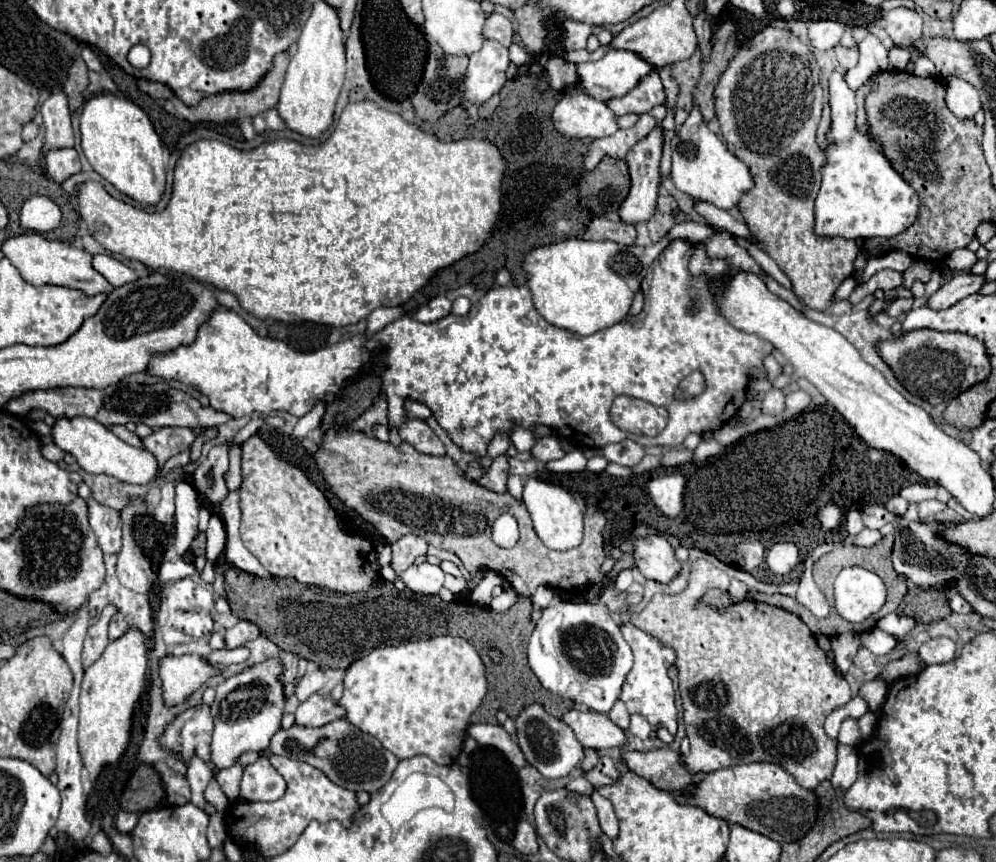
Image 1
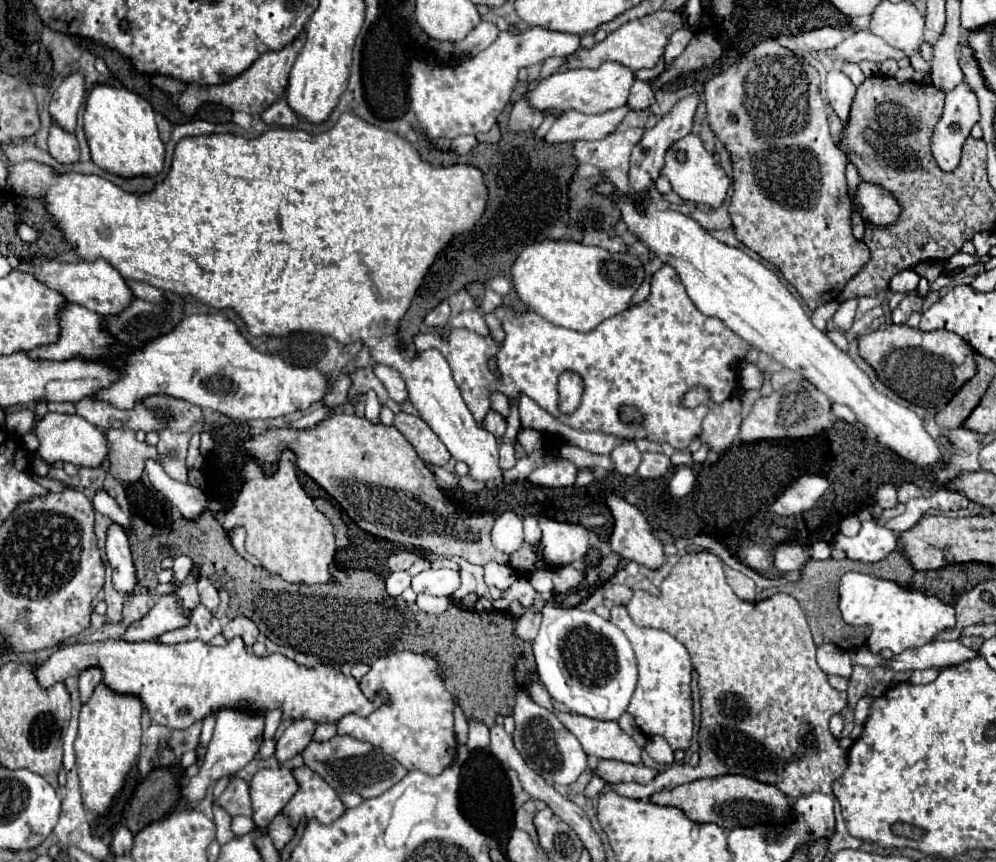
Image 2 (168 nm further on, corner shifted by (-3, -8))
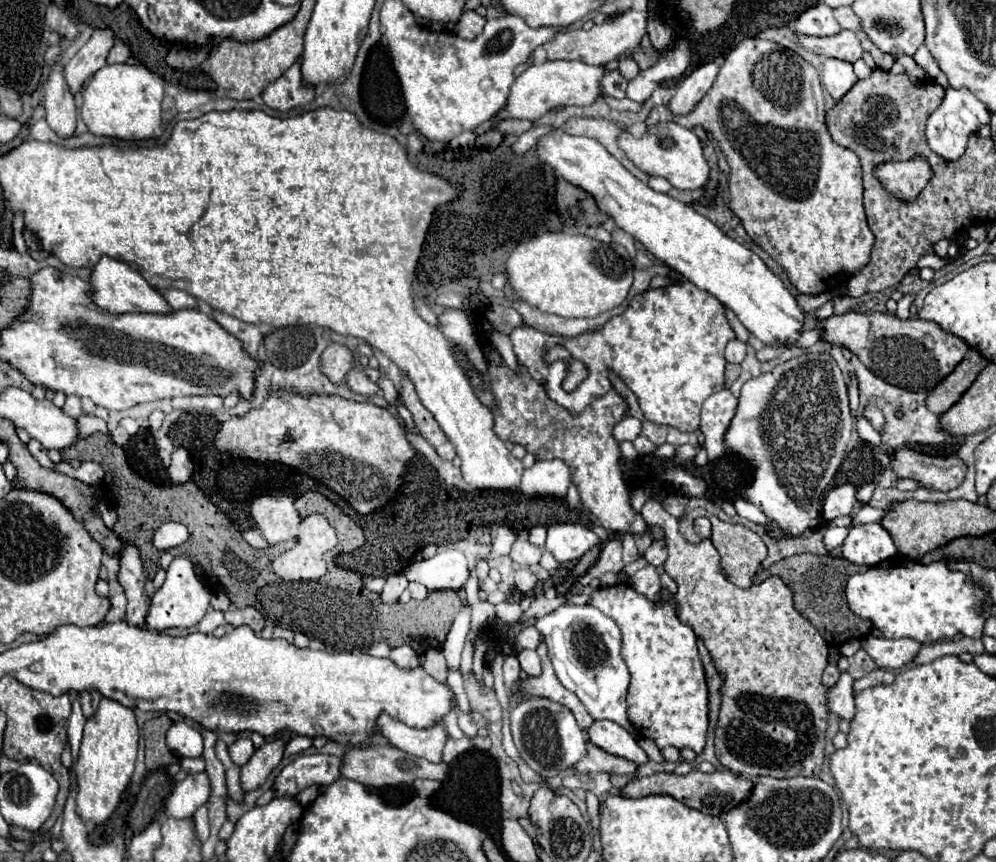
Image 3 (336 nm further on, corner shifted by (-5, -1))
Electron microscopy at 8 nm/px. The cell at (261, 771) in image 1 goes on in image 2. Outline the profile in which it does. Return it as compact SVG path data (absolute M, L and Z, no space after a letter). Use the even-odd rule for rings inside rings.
M290 768L260 770L250 784L254 824L258 828L266 828L272 822L272 818L296 794L296 790L298 790L298 782Z

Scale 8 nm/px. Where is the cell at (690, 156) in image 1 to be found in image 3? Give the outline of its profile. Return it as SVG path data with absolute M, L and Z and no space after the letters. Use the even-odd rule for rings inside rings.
M674 121L648 127L648 131L640 139L634 139L630 133L622 133L618 137L618 145L636 167L640 167L648 175L660 175L668 179L676 189L702 189L708 183L710 167L702 155L700 139L692 129L686 129Z

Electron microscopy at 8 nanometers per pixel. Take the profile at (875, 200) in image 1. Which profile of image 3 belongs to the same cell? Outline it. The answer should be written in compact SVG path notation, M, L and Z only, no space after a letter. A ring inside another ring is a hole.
M826 59L822 71L822 85L828 89L834 101L840 101L856 81L858 77L852 69L852 63L840 59Z

